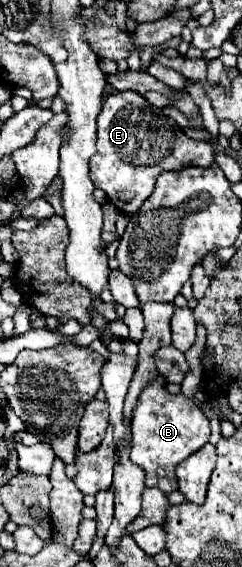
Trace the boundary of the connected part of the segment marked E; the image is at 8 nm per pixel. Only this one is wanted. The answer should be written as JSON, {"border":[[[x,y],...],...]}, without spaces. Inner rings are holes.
{"border":[[[120,91],[116,95],[110,95],[104,101],[104,107],[98,115],[98,133],[96,133],[96,155],[90,159],[90,179],[94,187],[102,189],[108,197],[108,201],[126,215],[134,215],[144,199],[154,189],[156,177],[162,171],[168,169],[182,169],[188,165],[198,165],[198,167],[210,167],[214,163],[214,145],[206,141],[196,141],[190,139],[174,119],[166,117],[162,109],[150,105],[140,93],[136,91]]]}

